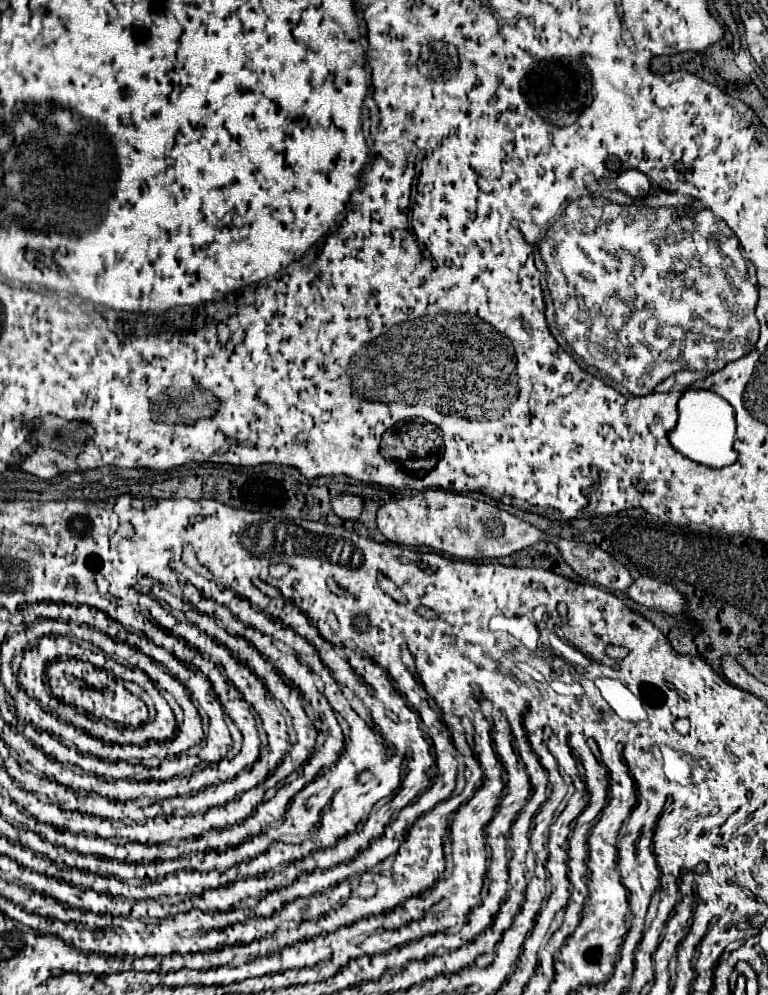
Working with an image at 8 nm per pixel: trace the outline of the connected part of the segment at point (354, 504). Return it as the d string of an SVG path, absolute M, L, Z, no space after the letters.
M342 493L342 495L334 497L332 509L340 519L352 521L362 513L362 499L354 497L354 495L348 495L348 493Z

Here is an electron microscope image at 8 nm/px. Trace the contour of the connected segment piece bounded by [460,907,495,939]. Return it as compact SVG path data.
M476 907L460 931L466 933L466 939L474 939L474 935L482 933L492 923L494 917L495 915L490 915L490 907Z

